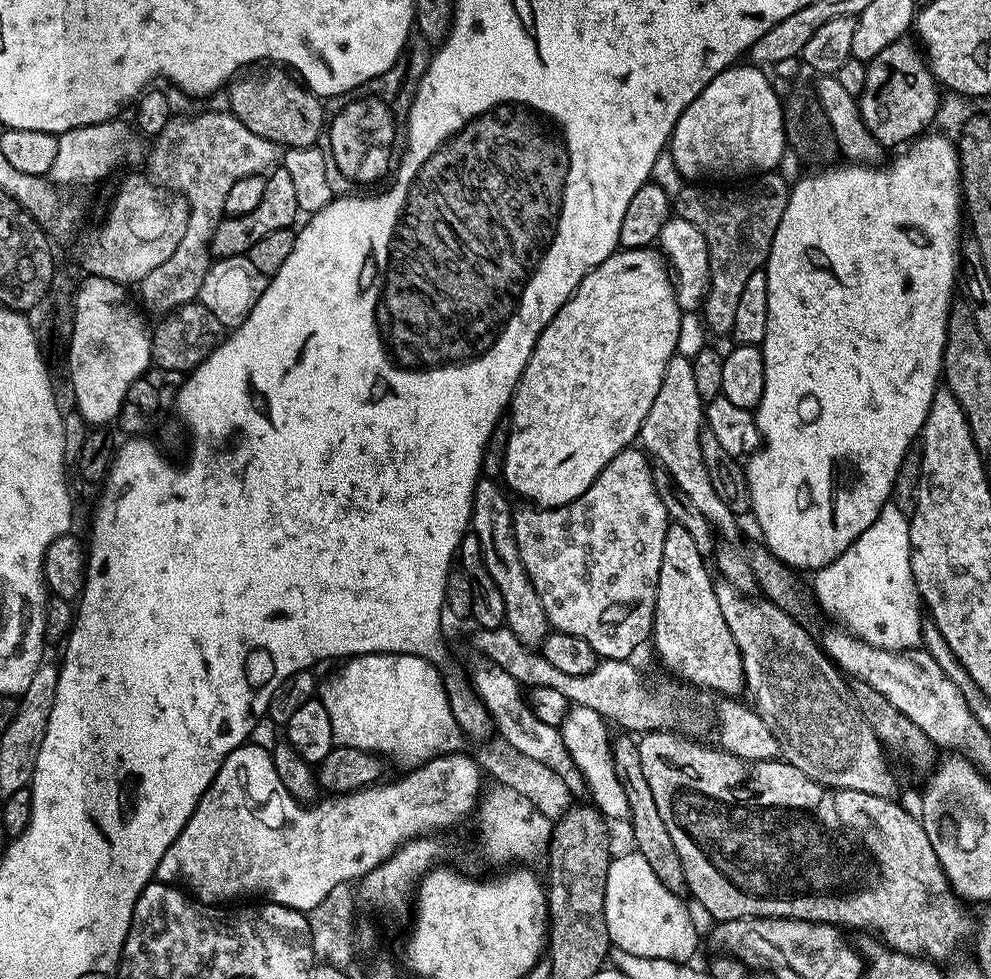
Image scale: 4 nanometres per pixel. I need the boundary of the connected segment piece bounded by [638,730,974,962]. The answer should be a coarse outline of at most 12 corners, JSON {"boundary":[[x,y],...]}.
{"boundary":[[672,730],[642,774],[713,921],[974,932],[895,799]]}

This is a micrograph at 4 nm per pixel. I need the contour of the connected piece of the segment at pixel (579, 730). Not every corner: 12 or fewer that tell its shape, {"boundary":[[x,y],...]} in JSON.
{"boundary":[[569,707],[559,730],[597,812],[628,820],[609,725]]}

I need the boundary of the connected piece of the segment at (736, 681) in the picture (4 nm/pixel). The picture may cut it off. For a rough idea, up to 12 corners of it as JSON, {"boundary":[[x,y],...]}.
{"boundary":[[669,523],[650,644],[736,698],[742,654],[694,537]]}

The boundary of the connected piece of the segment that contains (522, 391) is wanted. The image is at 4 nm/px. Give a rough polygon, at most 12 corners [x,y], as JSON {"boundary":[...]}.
{"boundary":[[626,248],[542,330],[502,480],[578,498],[639,437],[682,309]]}

